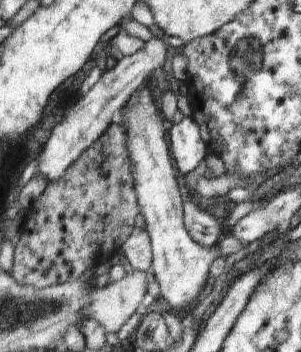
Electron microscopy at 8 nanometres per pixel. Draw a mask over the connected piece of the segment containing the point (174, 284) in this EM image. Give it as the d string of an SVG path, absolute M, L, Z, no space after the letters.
M147 85L142 86L118 111L117 120L125 129L126 148L129 154L131 177L137 196L139 213L144 218L152 249L151 269L156 286L168 301L172 312L181 312L190 303L197 303L210 288L209 268L216 257L217 245L200 246L194 242L183 221L183 202L177 180L176 166L169 150L164 123Z

